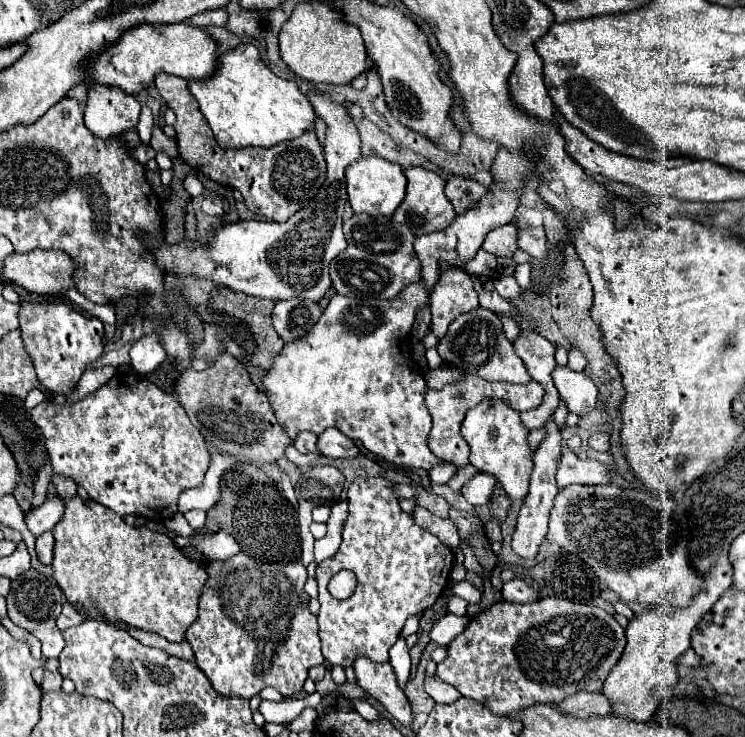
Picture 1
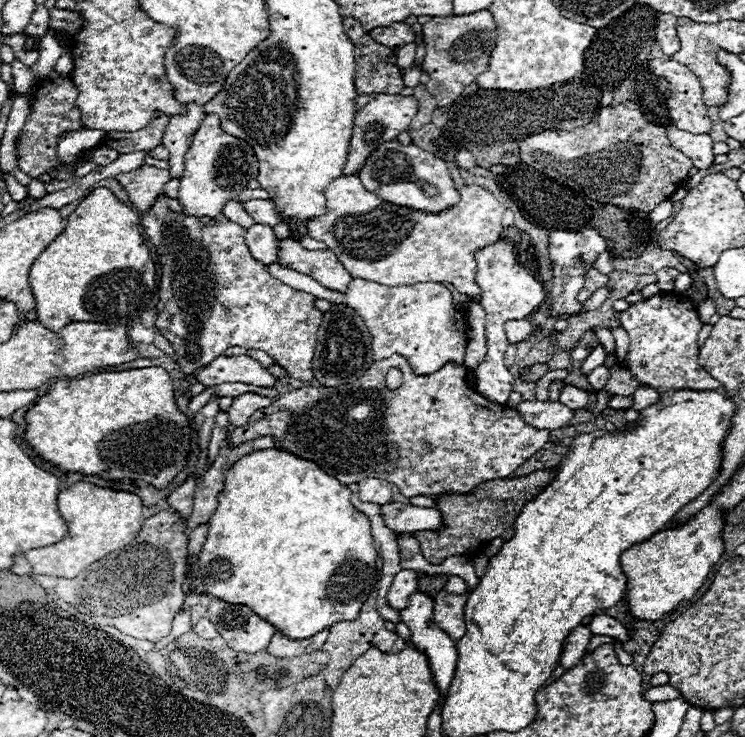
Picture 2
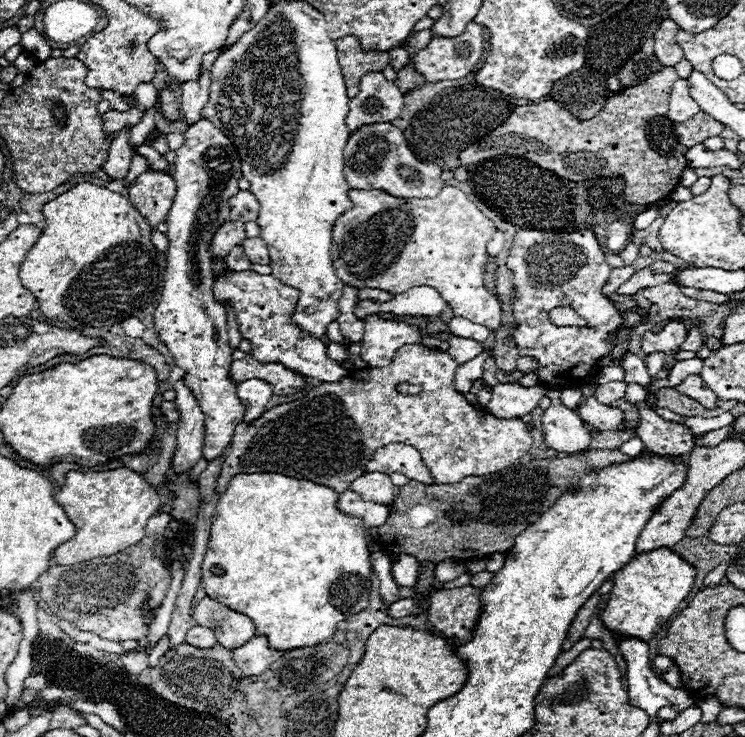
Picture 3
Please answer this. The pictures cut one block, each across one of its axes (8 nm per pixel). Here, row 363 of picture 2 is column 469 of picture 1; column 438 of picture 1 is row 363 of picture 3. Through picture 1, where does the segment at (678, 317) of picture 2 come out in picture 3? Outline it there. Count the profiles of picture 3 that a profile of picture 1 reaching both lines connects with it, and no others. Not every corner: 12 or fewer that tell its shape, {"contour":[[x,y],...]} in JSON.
{"contour":[[670,320],[660,332],[646,330],[642,352],[662,352],[664,368],[672,370],[678,346],[688,328],[682,320]]}

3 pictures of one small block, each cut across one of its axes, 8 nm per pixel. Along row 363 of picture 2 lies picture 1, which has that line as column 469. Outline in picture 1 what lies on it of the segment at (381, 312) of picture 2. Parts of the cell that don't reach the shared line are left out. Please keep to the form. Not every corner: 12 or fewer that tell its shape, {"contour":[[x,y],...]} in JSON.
{"contour":[[498,398],[466,412],[470,464],[524,498],[534,468],[530,430]]}

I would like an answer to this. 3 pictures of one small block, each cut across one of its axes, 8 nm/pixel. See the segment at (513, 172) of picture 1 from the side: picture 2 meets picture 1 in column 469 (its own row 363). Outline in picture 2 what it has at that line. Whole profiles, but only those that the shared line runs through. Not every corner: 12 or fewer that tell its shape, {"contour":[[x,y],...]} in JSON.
{"contour":[[218,356],[196,374],[204,386],[244,382],[272,388],[276,378],[250,356]]}

